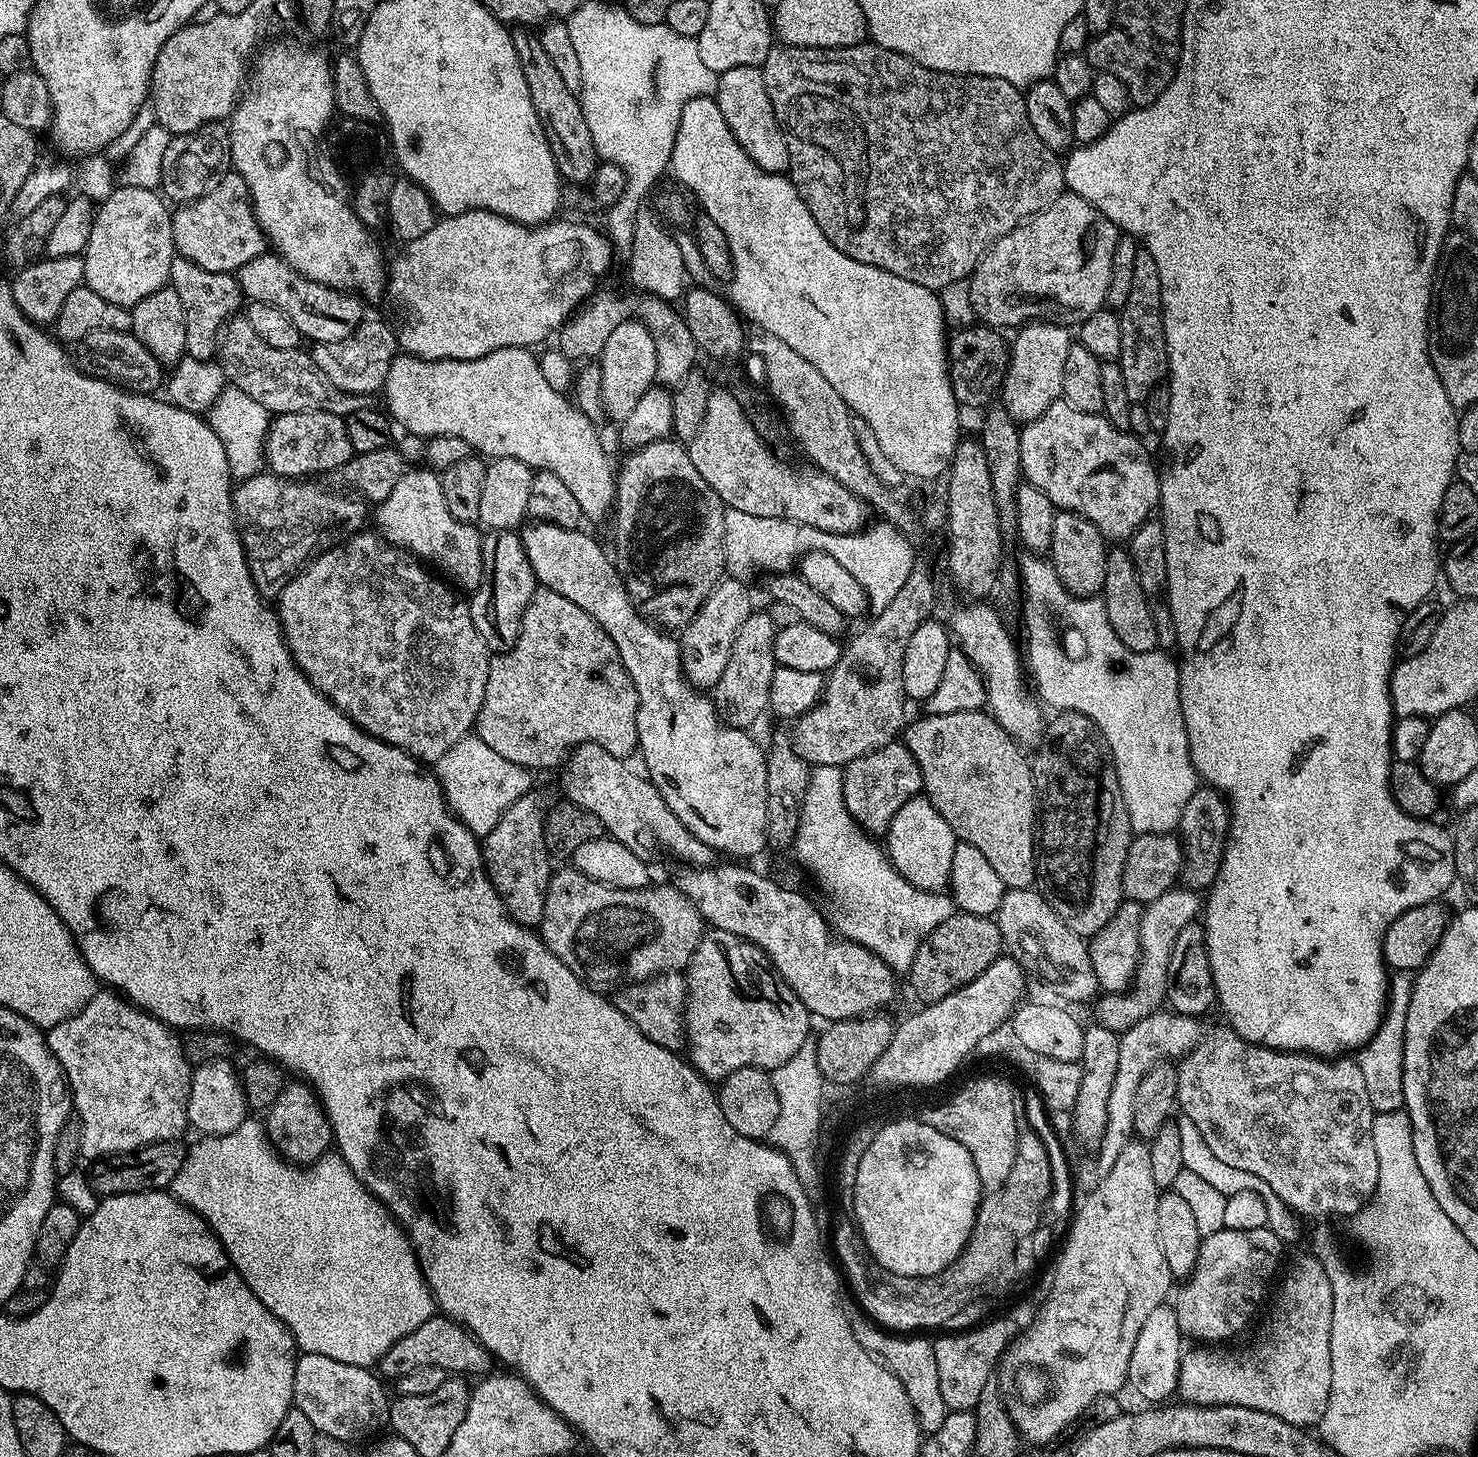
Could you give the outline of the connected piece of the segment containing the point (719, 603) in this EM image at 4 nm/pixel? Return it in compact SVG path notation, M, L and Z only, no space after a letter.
M721 579L705 598L702 606L694 614L694 618L685 624L678 636L680 646L680 665L684 668L684 676L694 688L701 690L715 689L722 678L722 670L732 657L732 647L736 641L742 622L754 611L754 604L748 597L748 588L740 580Z

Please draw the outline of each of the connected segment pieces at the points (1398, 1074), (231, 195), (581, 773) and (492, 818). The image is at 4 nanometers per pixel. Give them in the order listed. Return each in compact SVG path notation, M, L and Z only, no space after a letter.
M1397 969L1390 977L1388 996L1385 1004L1384 1018L1374 1038L1357 1051L1356 1061L1362 1078L1365 1079L1366 1092L1370 1094L1370 1102L1375 1113L1401 1111L1404 1105L1404 1087L1402 1074L1405 1062L1406 1016L1409 1014L1410 998L1413 996L1415 984L1413 971Z
M235 170L223 176L198 199L179 205L171 213L172 246L183 259L202 266L202 270L234 274L250 258L265 255L266 241L256 227L243 178Z
M578 744L575 748L572 749L571 752L568 753L566 759L563 761L562 769L564 768L564 773L561 774L560 780L564 783L564 792L569 801L571 803L576 804L582 810L586 810L590 814L594 814L594 818L598 818L601 824L604 825L604 830L607 835L611 836L612 839L617 840L618 842L622 842L622 846L626 846L629 848L634 854L638 854L639 856L643 856L645 858L653 858L652 856L656 856L659 852L669 852L672 856L677 856L685 865L688 866L711 866L715 865L718 860L718 853L716 849L711 848L710 846L706 846L706 842L702 842L695 836L690 829L688 829L681 820L677 818L674 814L674 810L670 810L670 806L666 806L666 802L662 798L662 794L660 791L654 787L652 781L648 779L647 775L641 774L639 771L631 772L630 769L627 768L625 761L621 759L621 757L615 756L614 754L610 754L606 750L602 750L602 746L598 746L597 744Z
M475 734L454 742L454 746L435 761L434 775L452 815L478 838L488 836L490 830L498 826L498 818L502 818L504 811L533 787L533 773L529 769L510 762L510 758L502 758L502 754L490 750L490 746Z

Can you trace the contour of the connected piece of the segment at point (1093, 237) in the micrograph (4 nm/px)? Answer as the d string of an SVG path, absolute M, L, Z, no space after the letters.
M1061 194L1050 207L992 245L976 265L967 281L975 319L1005 330L1041 318L1053 322L1090 318L1108 299L1114 246L1120 237L1116 224L1086 198Z

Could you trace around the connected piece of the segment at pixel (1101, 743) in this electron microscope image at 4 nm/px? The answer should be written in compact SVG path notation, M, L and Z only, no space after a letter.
M1061 711L1047 721L1046 735L1039 745L1036 760L1031 761L1032 777L1036 787L1038 809L1038 839L1036 842L1036 874L1038 891L1051 902L1052 909L1080 936L1091 938L1114 918L1126 897L1124 894L1124 867L1132 845L1132 823L1106 738L1096 723L1081 712Z

